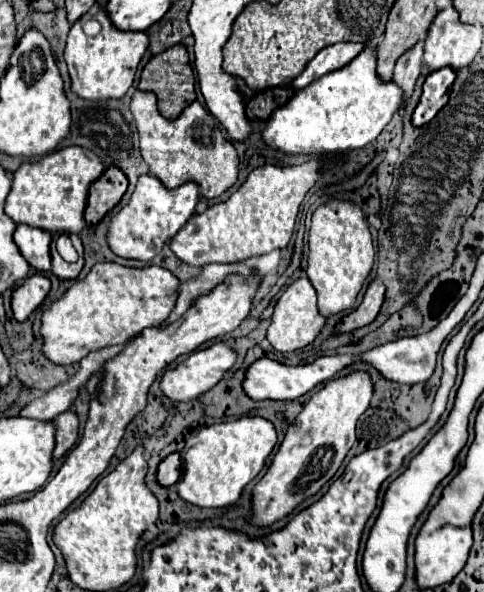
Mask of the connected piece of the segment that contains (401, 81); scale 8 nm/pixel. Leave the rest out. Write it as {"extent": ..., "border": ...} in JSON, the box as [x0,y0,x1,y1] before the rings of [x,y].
{"extent":[394,40,424,100],"border":[[[424,40],[416,42],[410,50],[402,54],[402,58],[396,62],[394,70],[394,82],[404,88],[404,100],[412,94],[412,88],[416,84],[416,78],[420,76],[420,66],[422,66],[422,54],[424,54]]]}

